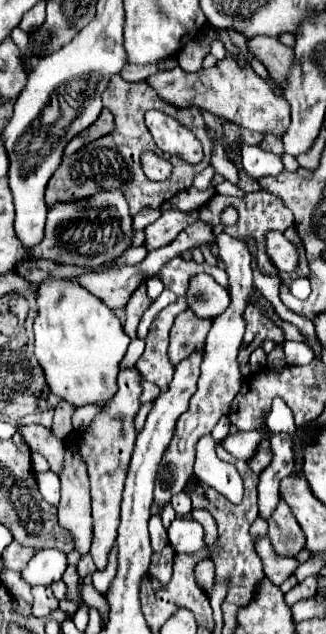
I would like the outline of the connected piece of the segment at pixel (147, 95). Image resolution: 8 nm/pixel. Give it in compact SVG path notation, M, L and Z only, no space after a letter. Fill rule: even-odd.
M121 76L111 78L107 90L103 92L103 106L109 108L115 116L115 132L83 146L83 150L77 150L75 154L63 158L59 170L53 174L53 178L47 184L47 192L45 192L45 202L53 204L53 202L65 202L71 198L85 198L87 194L93 194L97 188L105 188L111 190L115 186L119 186L129 200L131 206L131 214L141 212L145 206L149 208L159 208L163 202L167 202L167 198L175 196L179 190L185 190L191 186L195 174L199 174L201 170L205 170L209 166L209 154L211 154L211 140L205 132L205 120L201 116L201 110L197 106L189 106L189 108L177 108L173 104L167 104L163 98L157 96L155 88L149 86L145 80L143 82L125 82ZM147 110L161 110L165 114L169 114L171 118L175 118L179 124L187 126L197 140L203 144L205 156L199 164L185 164L181 160L171 158L173 164L173 172L167 180L163 182L151 182L141 168L141 154L151 150L159 154L159 148L155 146L143 116ZM73 162L75 162L75 178L73 178Z

